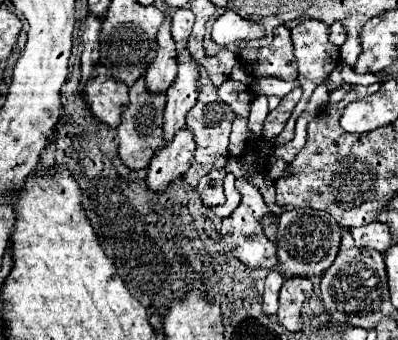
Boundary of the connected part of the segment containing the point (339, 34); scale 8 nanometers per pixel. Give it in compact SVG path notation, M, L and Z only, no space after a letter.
M335 21L335 23L331 25L331 35L329 35L329 39L331 39L335 45L339 45L339 47L345 43L347 33L345 33L345 29L343 29L343 25L341 25L339 21Z

